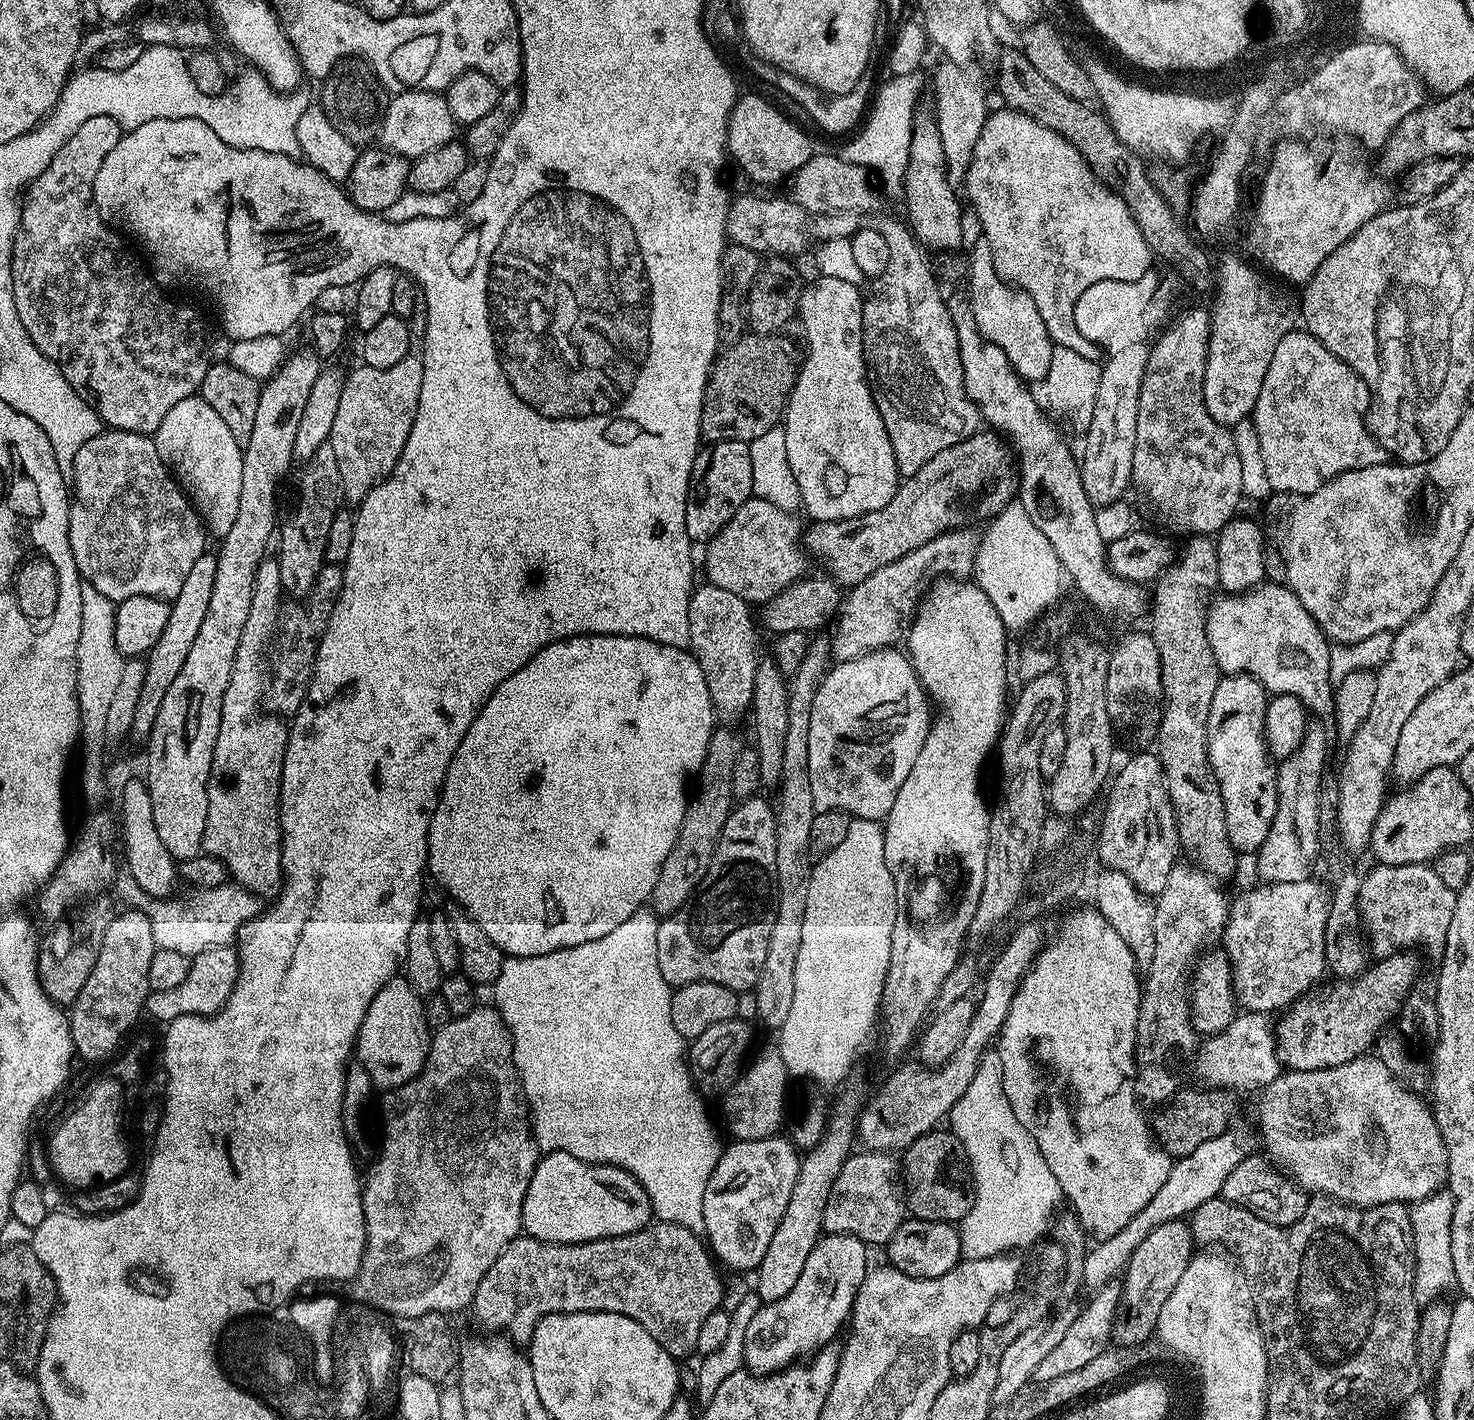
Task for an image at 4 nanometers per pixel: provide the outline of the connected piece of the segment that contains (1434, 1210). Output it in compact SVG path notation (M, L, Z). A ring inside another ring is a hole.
M1446 1190L1436 1192L1425 1200L1417 1201L1409 1211L1412 1230L1412 1249L1415 1258L1416 1303L1431 1305L1438 1296L1455 1285L1453 1254L1450 1250L1450 1230L1453 1224L1453 1198Z

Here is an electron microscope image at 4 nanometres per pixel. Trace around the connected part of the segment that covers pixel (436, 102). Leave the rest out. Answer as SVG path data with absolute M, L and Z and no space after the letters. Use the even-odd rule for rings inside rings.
M405 90L391 97L388 109L383 109L382 119L378 124L378 140L390 152L399 156L415 158L438 146L446 146L457 139L458 125L450 114L447 99L438 92Z

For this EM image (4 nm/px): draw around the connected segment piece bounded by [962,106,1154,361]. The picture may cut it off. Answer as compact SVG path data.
M1004 106L1001 112L993 111L989 115L988 121L982 126L982 132L978 134L978 142L974 142L974 154L970 158L968 169L964 171L962 183L964 183L965 190L968 191L968 200L972 203L973 210L976 211L976 220L980 223L981 230L984 231L983 243L990 246L994 270L998 270L998 274L1006 283L1030 294L1034 306L1038 306L1038 314L1042 314L1042 322L1046 322L1046 330L1050 334L1053 345L1069 347L1077 354L1099 361L1102 356L1100 345L1095 344L1090 338L1086 338L1081 321L1074 314L1074 306L1078 302L1082 290L1089 288L1093 282L1102 282L1103 280L1134 282L1138 278L1142 278L1142 274L1146 274L1153 267L1153 250L1146 242L1146 238L1142 236L1142 230L1138 230L1138 222L1134 222L1134 214L1130 214L1126 202L1122 202L1118 193L1112 191L1092 172L1087 160L1084 159L1072 141L1064 137L1062 133L1050 130L1042 122L1035 120L1033 116L1019 112L1011 106Z

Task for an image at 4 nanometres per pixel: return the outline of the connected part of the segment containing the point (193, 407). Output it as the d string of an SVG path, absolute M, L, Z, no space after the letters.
M198 394L182 399L163 418L154 434L156 449L173 477L200 514L205 529L223 538L234 526L238 498L242 498L242 458L244 449L234 442L234 434L210 404Z

